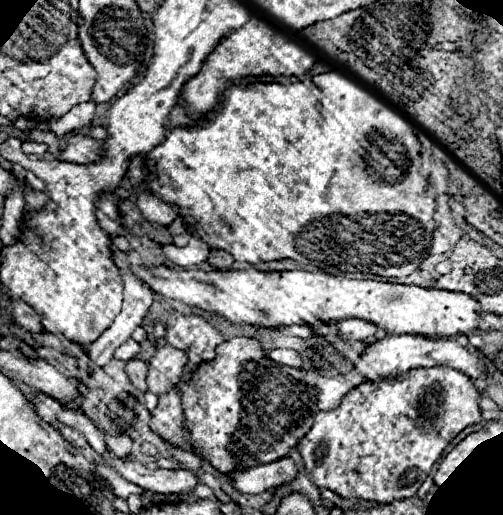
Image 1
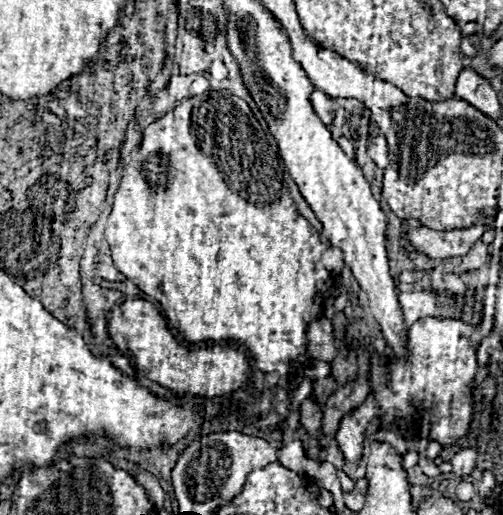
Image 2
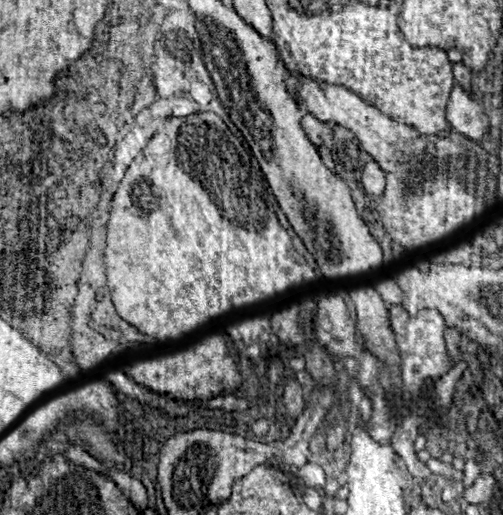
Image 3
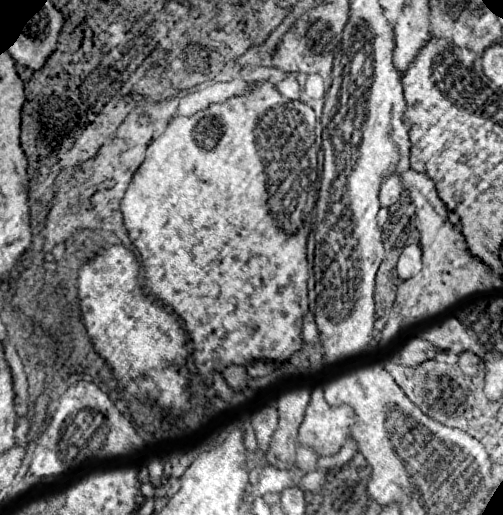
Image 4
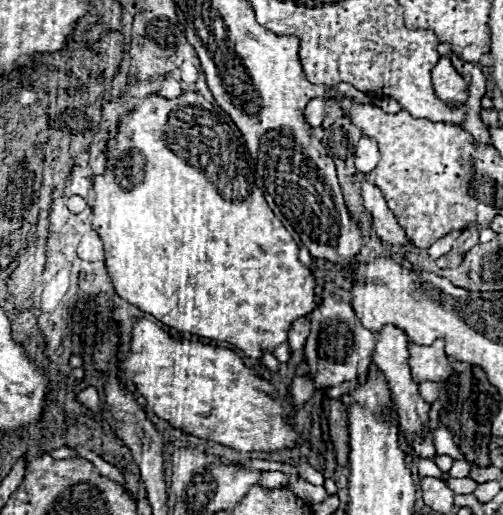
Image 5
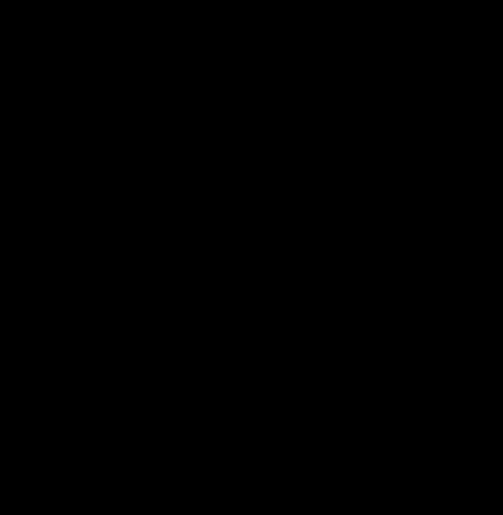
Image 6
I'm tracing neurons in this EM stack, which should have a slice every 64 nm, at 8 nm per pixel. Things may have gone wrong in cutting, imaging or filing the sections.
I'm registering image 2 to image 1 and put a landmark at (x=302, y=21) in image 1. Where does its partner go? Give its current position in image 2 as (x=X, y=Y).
(x=57, y=324)

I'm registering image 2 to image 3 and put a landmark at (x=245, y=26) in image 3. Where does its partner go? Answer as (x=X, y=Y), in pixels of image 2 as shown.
(x=262, y=3)

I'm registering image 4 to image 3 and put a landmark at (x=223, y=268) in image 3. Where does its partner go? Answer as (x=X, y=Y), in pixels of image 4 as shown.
(x=232, y=242)

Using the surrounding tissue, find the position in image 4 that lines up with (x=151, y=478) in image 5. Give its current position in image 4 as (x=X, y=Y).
(x=46, y=390)

